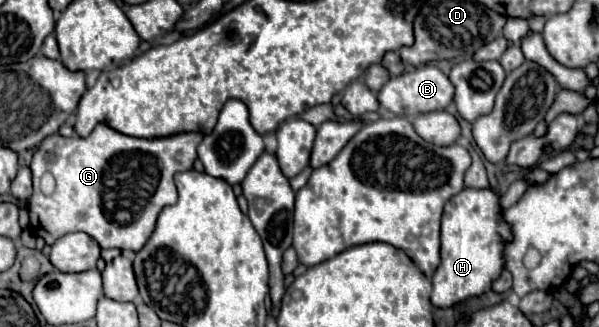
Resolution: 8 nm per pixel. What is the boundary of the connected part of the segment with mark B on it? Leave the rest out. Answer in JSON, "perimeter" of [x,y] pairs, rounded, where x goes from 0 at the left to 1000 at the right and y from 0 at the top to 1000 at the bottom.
{"perimeter":[[[705,199],[705,205],[691,211],[691,217],[681,217],[681,223],[671,223],[664,235],[654,235],[631,278],[634,321],[644,339],[658,346],[658,352],[694,352],[694,346],[745,333],[755,303],[758,303],[758,260],[755,260],[755,248],[725,199]]]}

